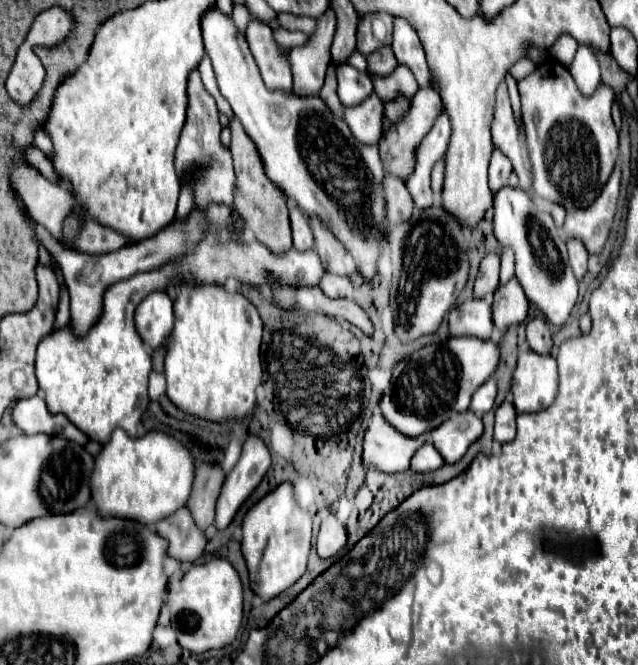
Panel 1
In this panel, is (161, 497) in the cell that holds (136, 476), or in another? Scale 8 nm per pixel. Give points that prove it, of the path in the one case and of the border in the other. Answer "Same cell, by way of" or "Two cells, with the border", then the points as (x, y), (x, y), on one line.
Same cell, by way of (154, 479)

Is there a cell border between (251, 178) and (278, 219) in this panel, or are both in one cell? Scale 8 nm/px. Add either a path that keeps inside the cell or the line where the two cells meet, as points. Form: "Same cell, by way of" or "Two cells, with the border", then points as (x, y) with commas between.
Same cell, by way of (261, 199)

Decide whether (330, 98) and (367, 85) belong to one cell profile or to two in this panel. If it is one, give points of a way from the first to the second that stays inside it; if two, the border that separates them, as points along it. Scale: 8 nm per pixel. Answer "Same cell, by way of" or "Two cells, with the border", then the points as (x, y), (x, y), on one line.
Two cells, with the border (338, 65), (338, 68), (336, 69), (336, 77), (338, 78), (337, 94), (339, 100), (341, 101), (342, 108)

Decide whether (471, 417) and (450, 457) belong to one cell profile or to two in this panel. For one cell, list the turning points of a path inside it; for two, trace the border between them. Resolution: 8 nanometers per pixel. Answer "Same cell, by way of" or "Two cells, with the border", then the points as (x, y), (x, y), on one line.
Same cell, by way of (447, 437)

